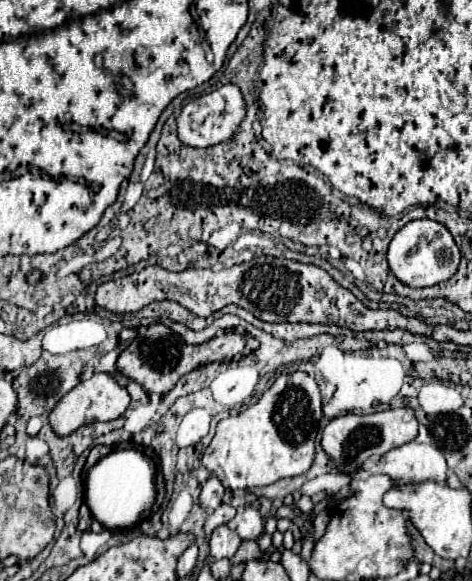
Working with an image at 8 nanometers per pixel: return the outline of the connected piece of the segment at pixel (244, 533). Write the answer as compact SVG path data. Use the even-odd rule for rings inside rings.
M246 506L236 512L236 516L228 522L228 528L238 532L242 540L258 540L264 532L264 520L256 508Z

